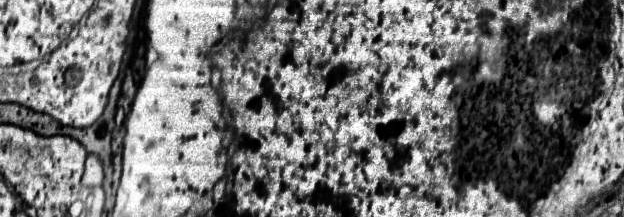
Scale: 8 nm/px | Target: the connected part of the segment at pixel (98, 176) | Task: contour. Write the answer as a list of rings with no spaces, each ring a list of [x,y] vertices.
[[[88,154],[86,158],[86,172],[84,172],[84,184],[86,186],[100,186],[104,180],[104,172],[102,172],[102,162],[96,154]]]

